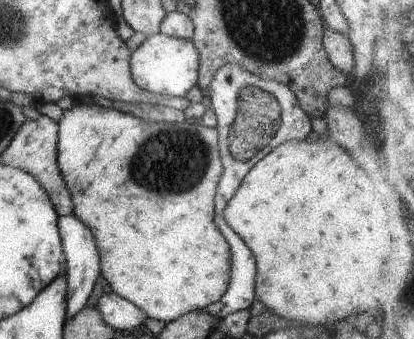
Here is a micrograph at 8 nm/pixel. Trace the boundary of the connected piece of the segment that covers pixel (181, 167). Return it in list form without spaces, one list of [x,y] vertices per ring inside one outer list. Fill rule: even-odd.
[[[95,101],[89,103],[75,103],[74,106],[65,110],[59,123],[57,163],[61,169],[61,175],[73,197],[74,215],[81,219],[82,223],[87,225],[87,229],[93,233],[97,251],[101,259],[101,274],[108,281],[112,291],[120,295],[123,299],[129,300],[147,315],[153,319],[159,319],[169,323],[186,313],[201,310],[210,303],[215,303],[225,295],[229,287],[229,271],[231,271],[231,255],[229,243],[223,237],[215,225],[215,196],[217,184],[221,175],[223,175],[223,165],[221,153],[219,153],[218,131],[216,127],[195,125],[195,123],[151,123],[143,121],[139,117],[123,113],[115,108],[105,108]],[[173,163],[173,179],[169,185],[169,165]]]

